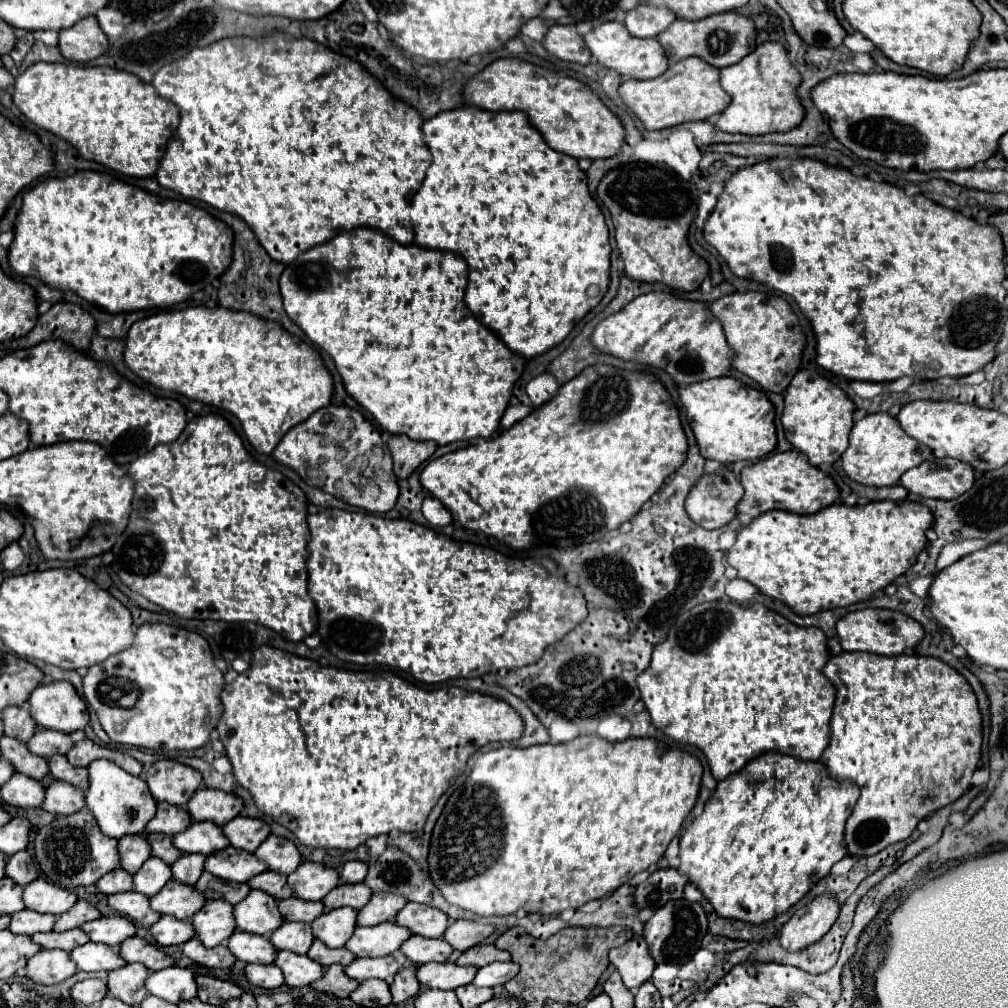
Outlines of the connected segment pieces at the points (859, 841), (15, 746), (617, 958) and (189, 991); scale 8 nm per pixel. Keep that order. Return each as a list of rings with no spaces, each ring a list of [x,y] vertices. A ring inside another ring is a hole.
[[[843,651],[843,653],[829,659],[823,673],[835,685],[837,701],[835,701],[833,717],[831,717],[831,743],[825,749],[821,761],[827,765],[831,777],[835,777],[837,781],[849,779],[849,781],[855,781],[861,787],[861,797],[859,797],[859,801],[855,805],[855,811],[851,813],[851,817],[847,819],[847,825],[845,825],[845,843],[847,843],[847,853],[849,855],[869,857],[869,855],[875,855],[875,853],[883,851],[891,843],[907,839],[915,831],[915,827],[921,819],[925,819],[929,813],[935,813],[937,809],[941,809],[945,805],[957,801],[971,787],[971,775],[979,767],[981,743],[983,743],[981,713],[979,713],[977,697],[975,697],[971,685],[967,683],[967,679],[961,673],[957,673],[953,667],[949,667],[945,661],[941,661],[937,657],[917,655],[917,653],[885,657],[885,655],[873,655],[873,653],[863,653],[863,651],[853,651],[853,653]]]
[[[3,737],[1,739],[1,755],[5,759],[9,759],[19,773],[29,775],[33,779],[43,779],[49,773],[47,759],[31,753],[27,749],[27,743],[17,741],[13,737]]]
[[[643,937],[631,939],[621,947],[609,951],[609,961],[621,973],[627,989],[637,989],[641,983],[649,981],[655,969],[655,961],[647,949]]]
[[[167,967],[163,971],[155,971],[149,975],[145,985],[151,995],[169,1003],[187,1001],[197,995],[195,973],[187,967]]]

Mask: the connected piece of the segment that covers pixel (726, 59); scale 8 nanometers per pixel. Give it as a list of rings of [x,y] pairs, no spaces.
[[[727,11],[719,15],[711,15],[707,19],[699,21],[687,21],[687,19],[677,19],[675,23],[669,25],[657,39],[663,45],[667,57],[671,63],[677,63],[679,59],[687,57],[701,57],[709,65],[723,69],[733,63],[739,63],[747,53],[753,51],[755,47],[755,23],[751,17],[745,17],[737,11]]]

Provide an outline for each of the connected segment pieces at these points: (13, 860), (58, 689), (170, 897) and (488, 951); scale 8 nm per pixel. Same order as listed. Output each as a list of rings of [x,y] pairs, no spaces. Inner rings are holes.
[[[19,851],[15,855],[9,857],[9,863],[5,867],[5,873],[7,877],[11,877],[13,881],[17,881],[19,885],[27,885],[31,881],[37,879],[37,867],[35,867],[35,861],[31,859],[31,855],[27,851]],[[27,877],[27,879],[23,879]]]
[[[69,681],[39,685],[29,697],[29,711],[39,727],[73,733],[89,723],[85,701]]]
[[[173,879],[155,897],[151,897],[151,909],[159,911],[161,915],[173,915],[177,919],[191,919],[203,905],[203,893],[197,893],[195,887]]]
[[[475,945],[471,949],[467,949],[459,959],[457,965],[477,965],[477,967],[485,967],[493,961],[511,961],[511,955],[507,951],[497,949],[495,945]]]

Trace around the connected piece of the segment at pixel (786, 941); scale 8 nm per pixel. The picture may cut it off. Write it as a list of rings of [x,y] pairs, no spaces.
[[[815,897],[805,907],[797,909],[795,915],[779,931],[781,945],[797,951],[813,941],[819,941],[835,923],[839,915],[839,901],[835,897]]]

